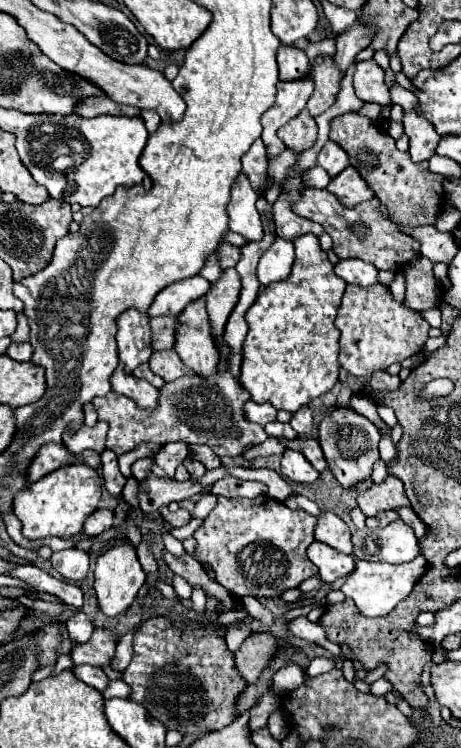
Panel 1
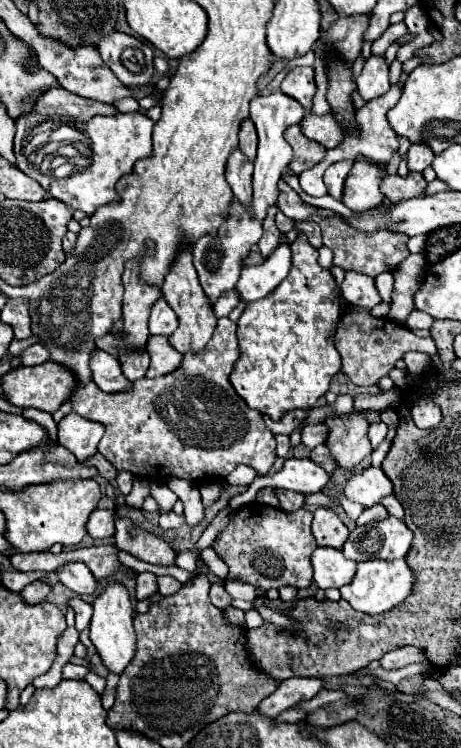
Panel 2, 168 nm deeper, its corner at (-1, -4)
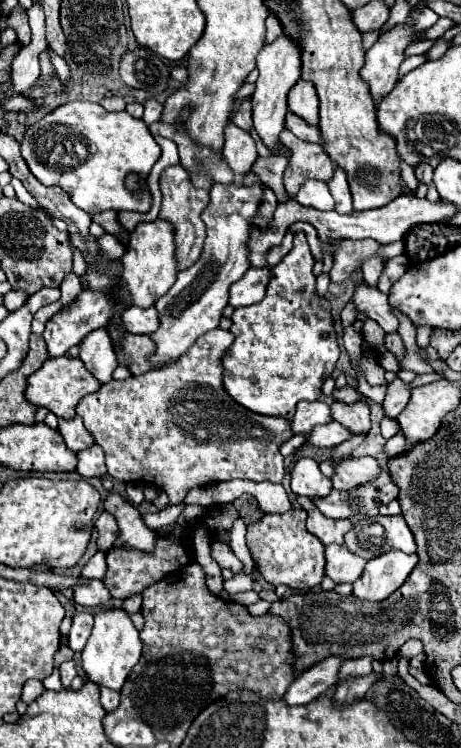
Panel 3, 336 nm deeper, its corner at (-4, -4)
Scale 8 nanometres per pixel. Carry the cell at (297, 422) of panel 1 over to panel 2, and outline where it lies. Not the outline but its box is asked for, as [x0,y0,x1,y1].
[302,423,328,449]

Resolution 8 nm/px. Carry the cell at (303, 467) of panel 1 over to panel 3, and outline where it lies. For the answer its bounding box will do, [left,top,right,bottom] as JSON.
[291,459,331,499]

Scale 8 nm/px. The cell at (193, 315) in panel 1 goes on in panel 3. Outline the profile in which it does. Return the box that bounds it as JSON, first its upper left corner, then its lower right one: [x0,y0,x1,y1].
[159,165,209,271]

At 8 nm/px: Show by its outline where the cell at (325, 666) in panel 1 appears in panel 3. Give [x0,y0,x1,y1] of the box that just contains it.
[283,657,339,705]

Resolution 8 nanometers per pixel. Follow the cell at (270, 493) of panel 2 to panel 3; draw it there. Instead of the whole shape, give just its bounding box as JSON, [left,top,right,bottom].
[297,497,351,545]

